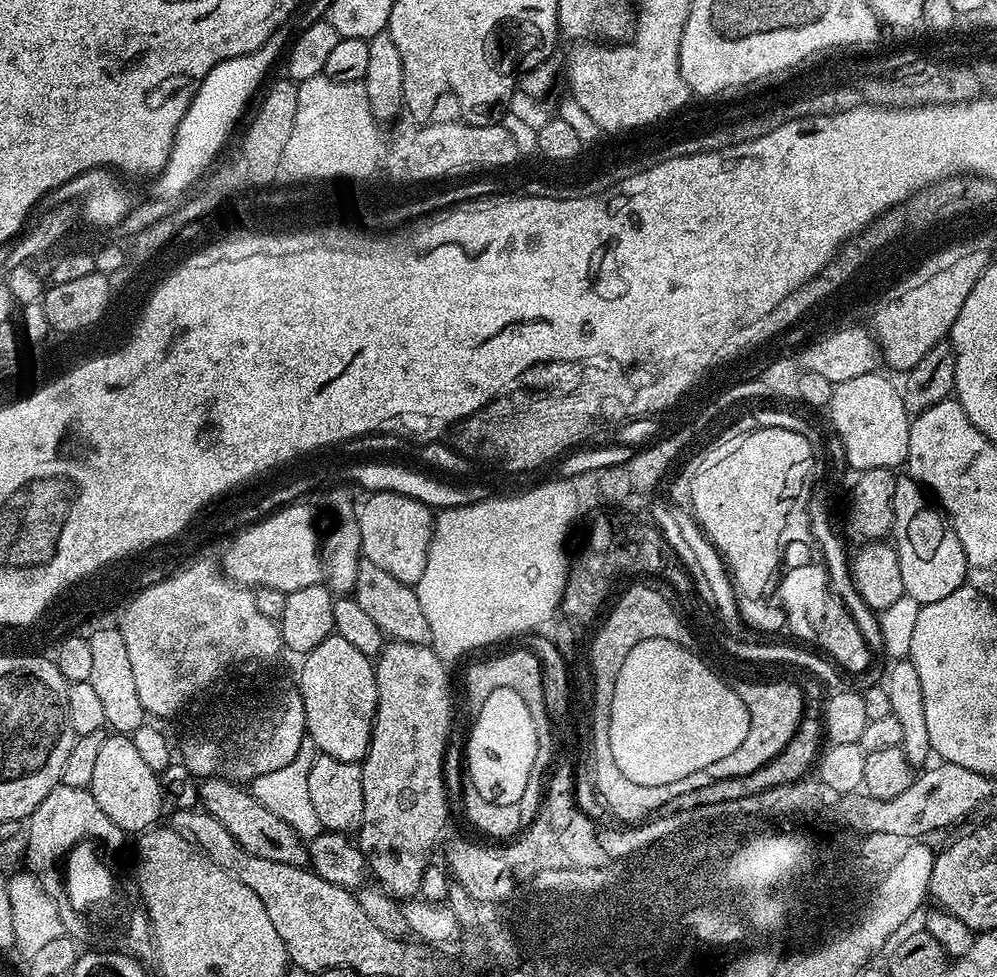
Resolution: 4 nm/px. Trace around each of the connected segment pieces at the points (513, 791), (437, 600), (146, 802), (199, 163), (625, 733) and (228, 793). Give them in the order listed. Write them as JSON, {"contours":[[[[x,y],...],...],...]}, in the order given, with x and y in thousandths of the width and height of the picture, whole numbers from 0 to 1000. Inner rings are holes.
{"contours":[[[[495,706],[487,719],[479,722],[477,738],[471,741],[467,760],[467,794],[487,821],[505,825],[519,823],[528,813],[528,800],[536,788],[540,772],[540,752],[537,751],[532,726],[522,708]]],[[[584,481],[584,491],[580,490],[577,485],[571,485],[571,487],[566,487],[563,491],[550,491],[547,495],[542,495],[539,499],[534,499],[531,504],[522,504],[519,508],[502,508],[498,510],[490,510],[488,512],[479,513],[478,516],[473,517],[460,517],[457,520],[447,520],[441,523],[438,523],[435,528],[435,539],[433,541],[433,554],[431,555],[431,567],[427,571],[427,583],[423,583],[423,592],[417,599],[415,599],[417,603],[417,607],[419,608],[419,616],[423,616],[423,628],[427,628],[427,637],[431,641],[431,659],[435,664],[438,671],[441,672],[442,676],[446,678],[452,678],[456,671],[461,671],[464,667],[469,667],[472,663],[481,663],[484,659],[493,659],[496,655],[506,655],[509,651],[518,651],[523,649],[530,649],[530,640],[539,639],[539,636],[546,635],[547,631],[550,631],[551,626],[554,626],[555,618],[558,618],[558,614],[560,609],[562,608],[562,601],[564,598],[568,597],[568,579],[569,573],[571,569],[571,562],[569,557],[572,557],[572,546],[574,545],[576,537],[583,531],[585,526],[585,522],[591,521],[595,525],[599,523],[603,519],[602,509],[600,508],[600,502],[596,502],[596,499],[590,499],[590,495],[588,495],[588,481]]],[[[108,751],[102,759],[102,768],[98,772],[98,781],[94,784],[94,796],[90,803],[90,810],[94,821],[102,825],[102,833],[114,841],[125,854],[143,853],[153,846],[160,835],[160,830],[166,824],[166,816],[163,807],[160,806],[160,795],[157,790],[146,784],[145,777],[138,772],[133,754],[128,751]]],[[[281,30],[259,51],[249,56],[228,60],[227,63],[220,64],[211,72],[211,76],[202,84],[183,125],[180,126],[176,145],[173,147],[164,174],[155,181],[154,191],[158,194],[157,204],[180,204],[185,189],[205,172],[205,168],[215,158],[225,137],[229,135],[231,127],[235,126],[237,117],[241,112],[250,110],[254,103],[253,98],[261,88],[261,83],[266,80],[280,55],[282,58],[291,39],[288,33],[288,30]]],[[[662,655],[640,657],[624,686],[616,705],[614,738],[610,741],[608,760],[620,782],[620,788],[628,796],[647,805],[665,805],[680,799],[690,792],[706,787],[713,787],[713,782],[729,779],[736,768],[747,758],[750,745],[750,733],[746,721],[742,721],[734,707],[726,704],[725,698],[718,696],[715,688],[710,688],[707,680],[698,680],[690,667],[683,663],[674,663],[674,659]]],[[[219,792],[202,797],[200,803],[204,830],[219,837],[219,841],[223,841],[223,845],[227,845],[227,850],[231,850],[231,854],[235,854],[235,858],[239,858],[239,862],[251,874],[259,874],[259,878],[271,878],[271,882],[287,882],[300,888],[310,883],[308,867],[303,863],[300,854],[290,842],[283,841],[283,837],[259,822],[252,810],[245,808],[244,811],[241,808],[244,806]]]]}

